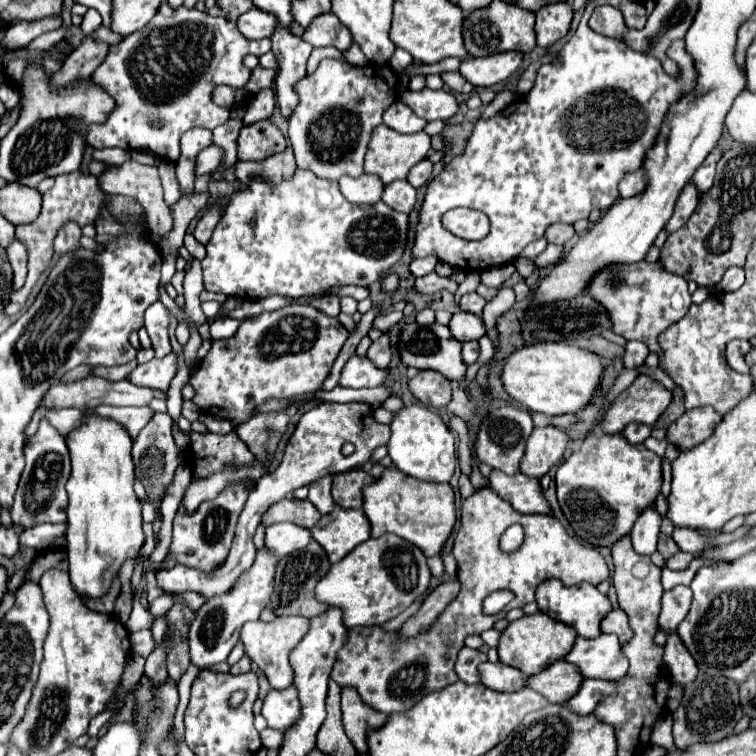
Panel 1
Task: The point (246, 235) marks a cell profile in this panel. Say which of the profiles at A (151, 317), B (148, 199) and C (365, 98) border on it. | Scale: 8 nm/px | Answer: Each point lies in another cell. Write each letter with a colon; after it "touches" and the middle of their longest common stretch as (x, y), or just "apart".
A: apart
B: apart
C: touches (317, 175)

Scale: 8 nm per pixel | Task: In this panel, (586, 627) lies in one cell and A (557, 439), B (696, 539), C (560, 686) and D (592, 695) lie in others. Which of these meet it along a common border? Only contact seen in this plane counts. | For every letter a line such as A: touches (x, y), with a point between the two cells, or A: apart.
A: apart
B: apart
C: apart
D: apart

